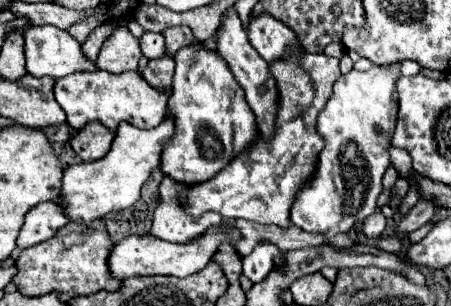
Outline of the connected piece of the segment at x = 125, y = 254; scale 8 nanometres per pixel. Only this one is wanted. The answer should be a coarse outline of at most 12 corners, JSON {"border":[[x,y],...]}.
{"border":[[212,226],[188,244],[144,234],[118,242],[112,274],[186,278],[206,268],[236,228]]}

